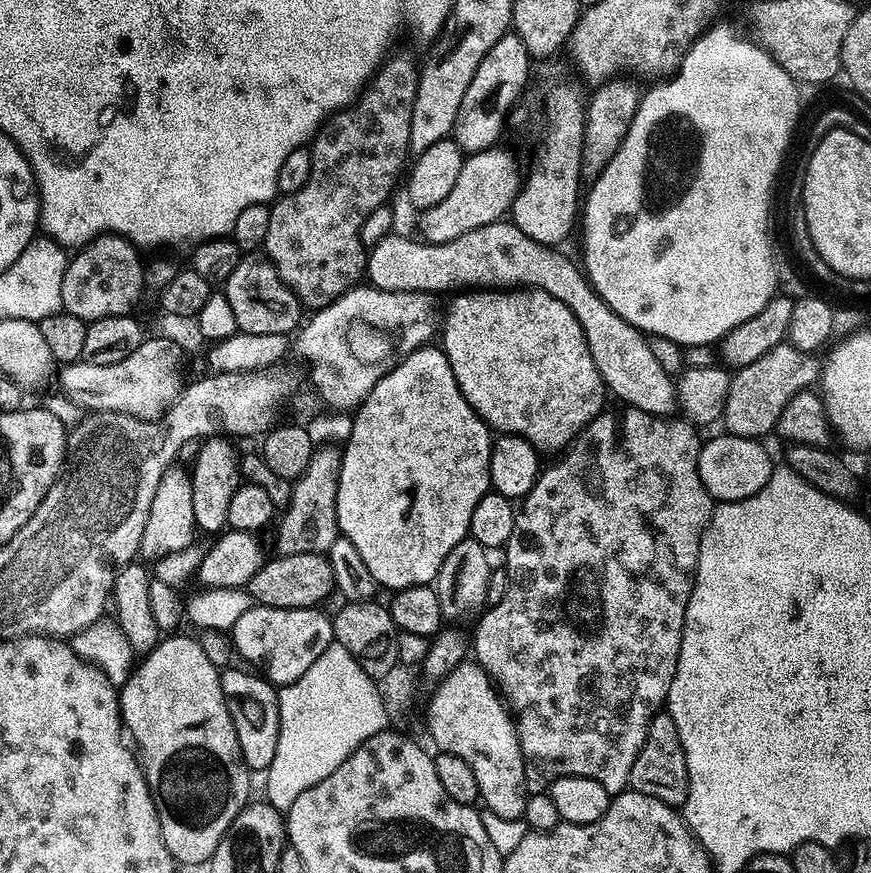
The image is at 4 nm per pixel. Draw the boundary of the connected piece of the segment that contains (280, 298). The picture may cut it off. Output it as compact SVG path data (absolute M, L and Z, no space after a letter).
M241 255L238 266L234 266L234 274L230 274L230 278L224 281L222 291L234 309L234 318L238 322L239 331L246 334L288 336L301 327L300 300L286 286L276 267L263 255Z

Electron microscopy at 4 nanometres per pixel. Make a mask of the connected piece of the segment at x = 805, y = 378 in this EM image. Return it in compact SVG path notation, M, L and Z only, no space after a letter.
M785 342L774 346L774 350L766 350L766 354L762 354L762 358L758 358L758 362L750 362L750 366L739 369L732 376L730 390L726 394L726 406L722 417L723 431L729 436L741 436L744 439L752 440L764 438L768 431L771 433L776 427L782 410L786 410L786 402L790 402L790 398L794 398L794 394L811 389L815 380L817 383L822 368L818 360L816 364L816 359L817 357L813 353L799 352L793 344Z

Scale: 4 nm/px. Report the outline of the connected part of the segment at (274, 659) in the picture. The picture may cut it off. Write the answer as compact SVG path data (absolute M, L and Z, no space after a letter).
M256 604L238 618L230 637L237 657L249 660L273 685L292 684L302 678L306 667L304 660L304 627L308 620L302 608L271 608Z

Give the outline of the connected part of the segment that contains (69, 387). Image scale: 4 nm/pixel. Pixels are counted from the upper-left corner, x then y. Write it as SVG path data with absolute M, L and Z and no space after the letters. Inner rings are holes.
M145 338L122 362L110 362L110 366L65 364L59 369L58 380L59 376L63 395L89 413L121 412L139 420L156 421L181 393L180 348L172 340Z

